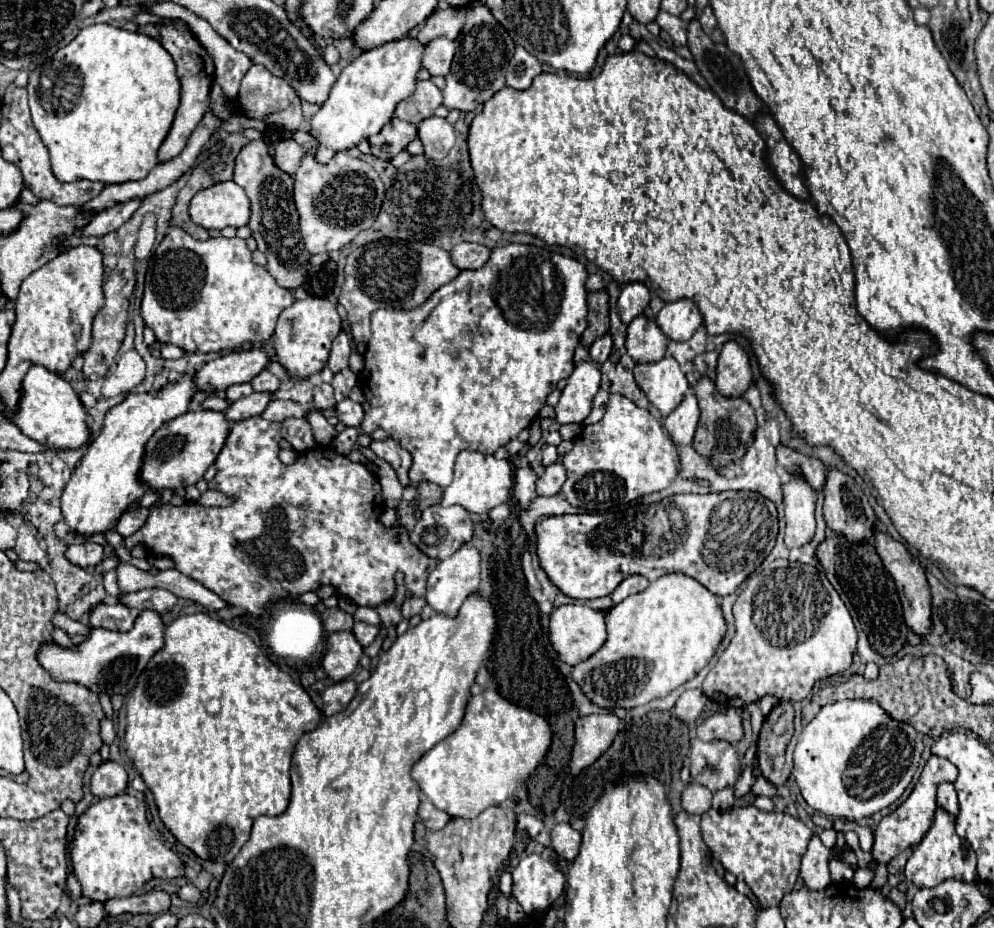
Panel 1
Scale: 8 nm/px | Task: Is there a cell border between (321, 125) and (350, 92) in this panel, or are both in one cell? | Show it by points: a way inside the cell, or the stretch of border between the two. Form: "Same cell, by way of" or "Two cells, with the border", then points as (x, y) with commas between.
Same cell, by way of (343, 118)

